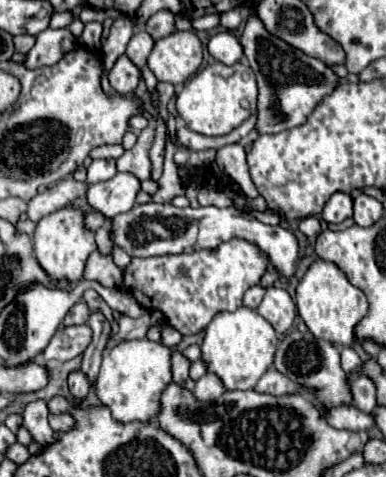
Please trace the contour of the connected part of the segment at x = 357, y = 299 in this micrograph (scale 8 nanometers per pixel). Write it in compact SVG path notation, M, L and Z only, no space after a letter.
M316 258L310 264L300 284L296 286L296 306L300 318L316 338L328 340L336 346L350 346L360 342L354 338L354 326L368 314L368 300L360 288L348 282L346 274L334 262Z

